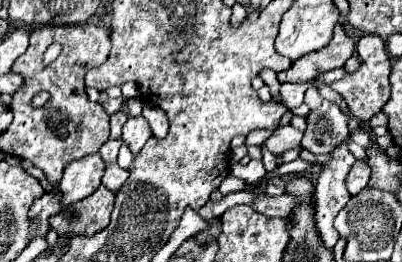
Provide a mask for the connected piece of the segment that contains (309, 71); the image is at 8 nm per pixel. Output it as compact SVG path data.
M336 25L333 30L332 41L312 55L304 55L292 63L290 69L278 73L280 83L302 83L320 73L343 67L355 52L355 43L344 33L342 25Z

